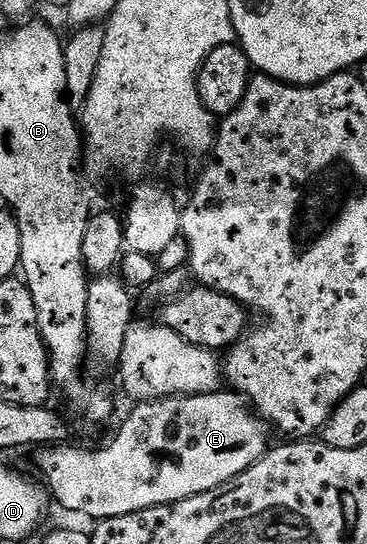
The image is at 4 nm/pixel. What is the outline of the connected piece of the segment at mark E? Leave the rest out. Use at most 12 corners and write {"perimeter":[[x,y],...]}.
{"perimeter":[[238,391],[136,402],[100,451],[38,452],[91,521],[217,489],[269,450]]}

